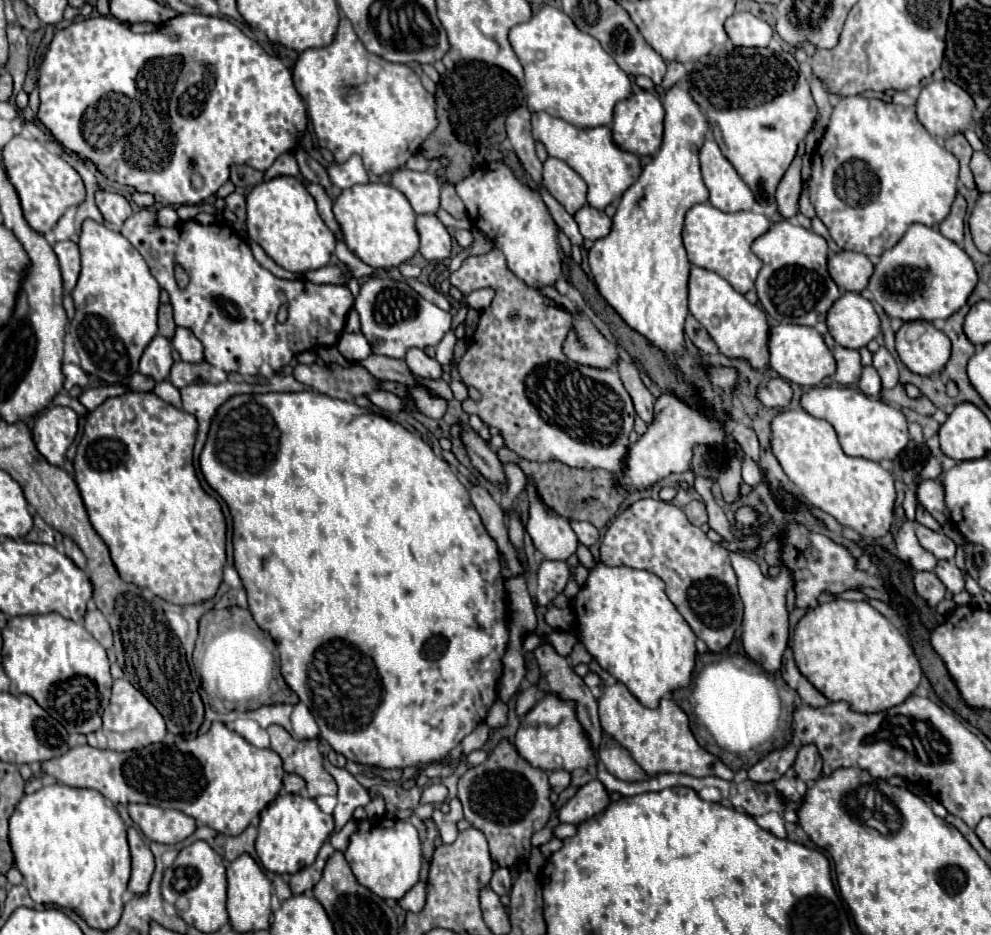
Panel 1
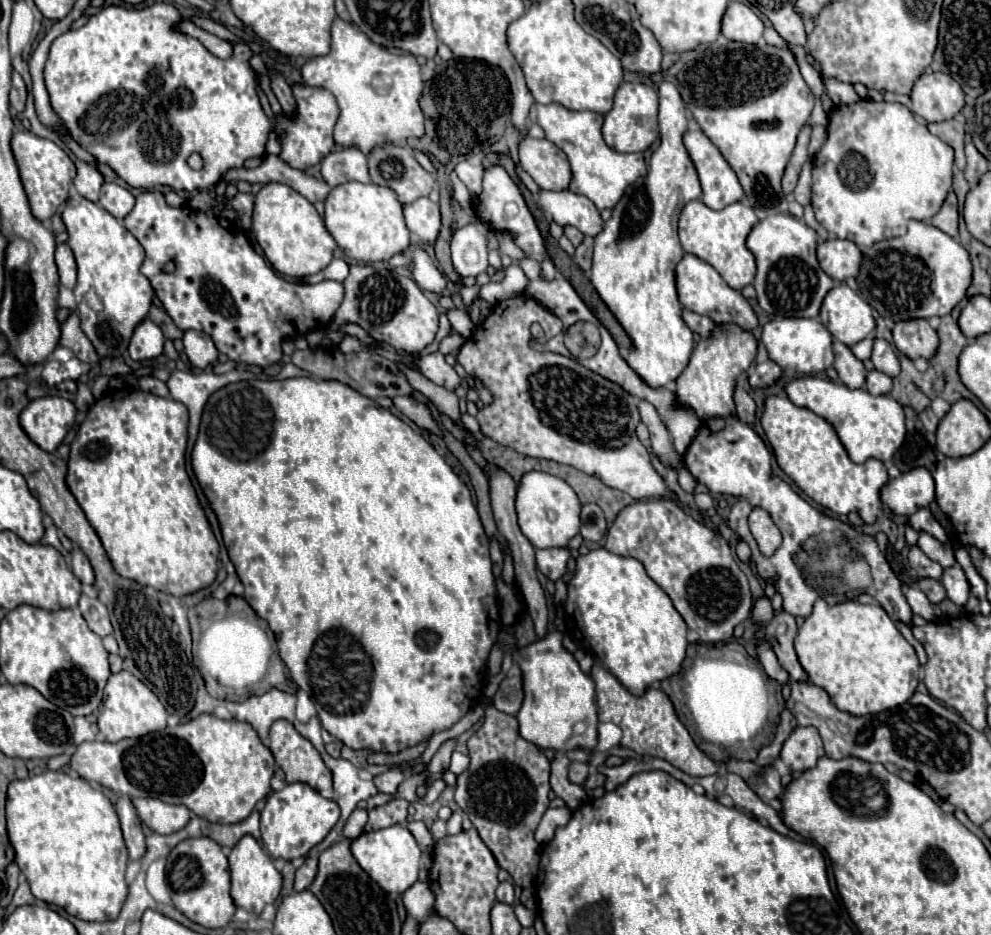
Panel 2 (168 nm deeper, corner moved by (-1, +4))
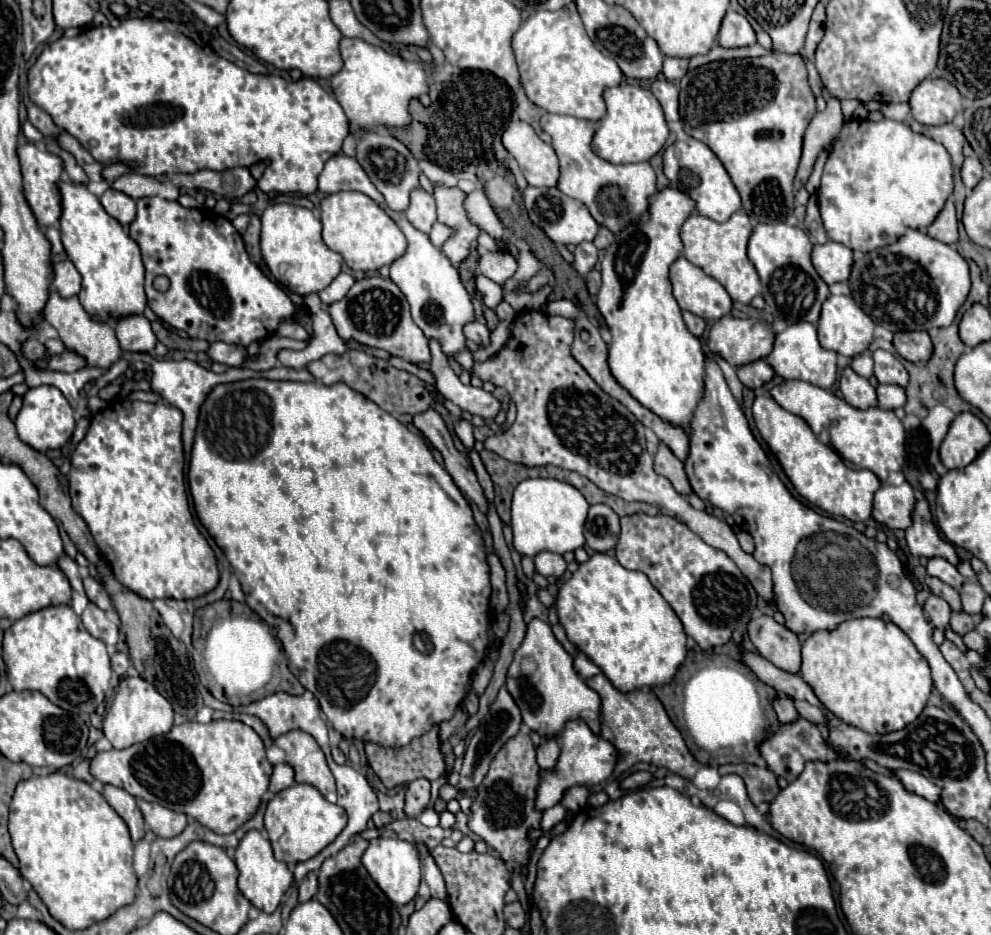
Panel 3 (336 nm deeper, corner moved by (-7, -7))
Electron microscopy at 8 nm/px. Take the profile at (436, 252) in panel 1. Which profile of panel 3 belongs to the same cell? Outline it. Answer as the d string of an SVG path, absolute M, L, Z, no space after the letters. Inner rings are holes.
M417 187L411 191L411 201L409 201L409 207L405 209L405 215L407 219L423 233L429 233L431 231L431 225L437 221L435 219L435 201L433 197Z

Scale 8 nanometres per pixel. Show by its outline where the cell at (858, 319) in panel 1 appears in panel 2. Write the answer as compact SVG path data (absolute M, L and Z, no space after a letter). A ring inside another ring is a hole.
M837 284L823 300L821 322L839 342L853 346L875 330L873 308L847 284Z

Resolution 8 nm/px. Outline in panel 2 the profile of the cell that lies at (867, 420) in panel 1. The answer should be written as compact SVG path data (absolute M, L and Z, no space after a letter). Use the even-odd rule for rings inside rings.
M815 376L795 378L785 386L785 392L793 404L803 406L831 422L849 452L849 458L857 464L869 458L877 458L881 462L891 460L905 440L905 412L903 406L891 396L871 396L867 390L851 390L845 384L835 384L827 378Z

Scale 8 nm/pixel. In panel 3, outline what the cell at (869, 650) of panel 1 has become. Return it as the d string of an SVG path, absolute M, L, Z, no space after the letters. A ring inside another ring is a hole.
M851 619L833 631L817 631L803 643L801 677L839 721L865 733L893 733L913 723L933 689L927 659L911 639L883 619Z

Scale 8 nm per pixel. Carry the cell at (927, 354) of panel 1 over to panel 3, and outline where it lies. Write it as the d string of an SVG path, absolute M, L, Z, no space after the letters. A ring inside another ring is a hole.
M899 331L893 335L893 345L897 353L911 361L927 361L933 351L933 343L925 331Z

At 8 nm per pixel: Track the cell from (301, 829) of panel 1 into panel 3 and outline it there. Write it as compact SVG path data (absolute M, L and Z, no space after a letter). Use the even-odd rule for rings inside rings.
M293 783L291 787L279 791L267 803L265 811L265 829L275 857L285 863L299 863L315 857L343 831L345 825L347 813L339 805L329 803L313 785L307 783Z

